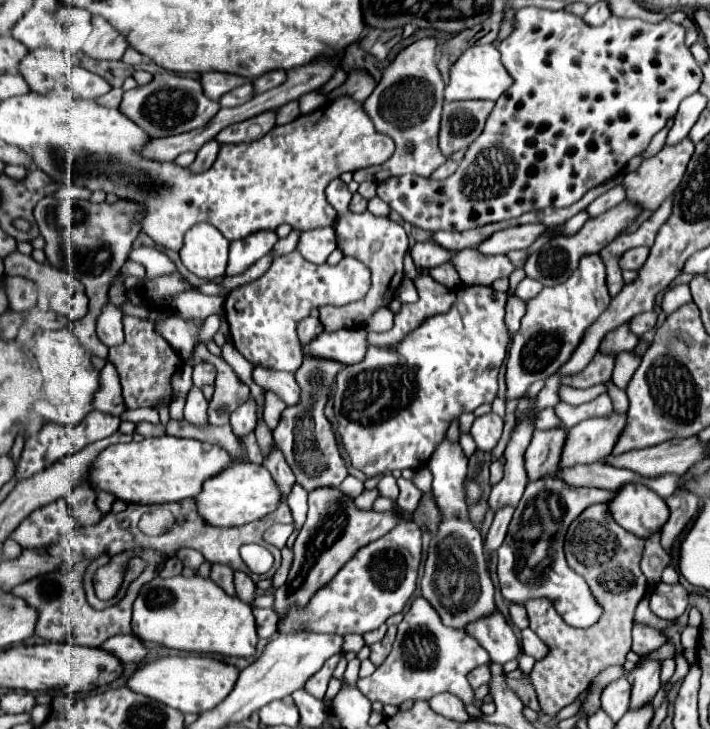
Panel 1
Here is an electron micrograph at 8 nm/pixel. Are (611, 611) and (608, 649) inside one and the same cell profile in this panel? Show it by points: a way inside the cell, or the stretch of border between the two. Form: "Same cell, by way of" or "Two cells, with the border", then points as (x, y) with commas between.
Same cell, by way of (615, 630)

